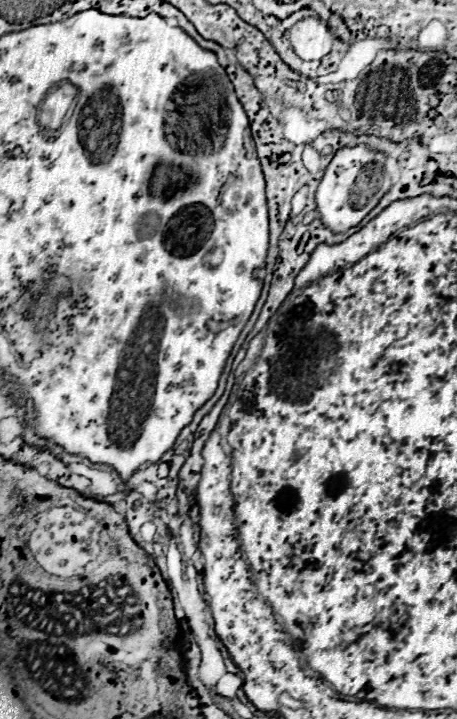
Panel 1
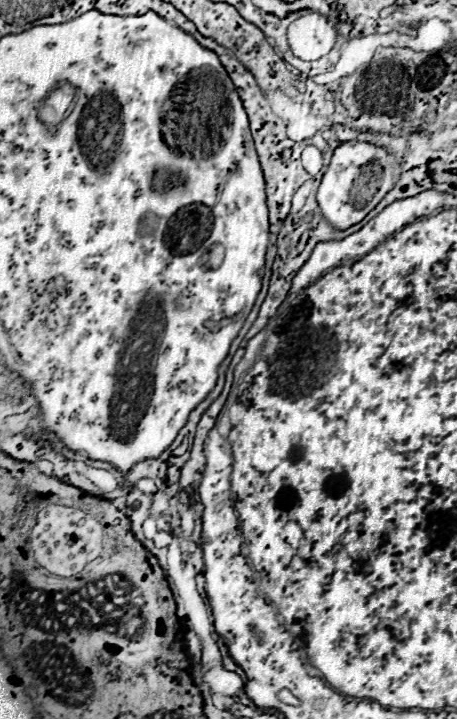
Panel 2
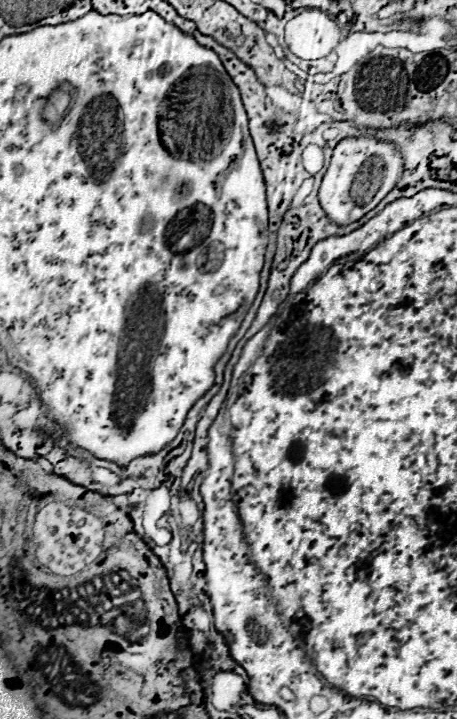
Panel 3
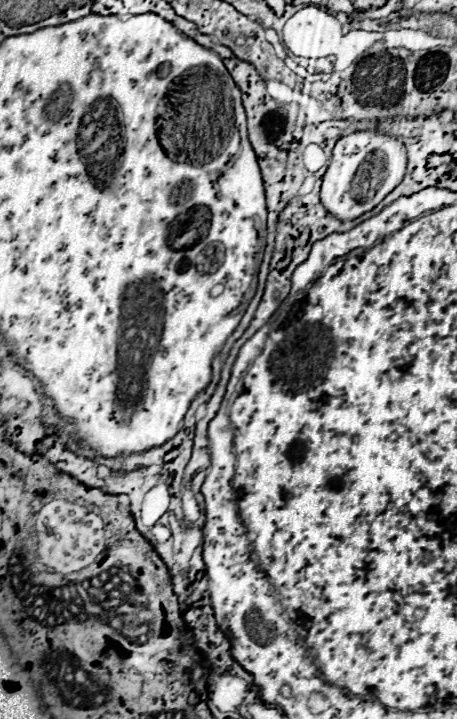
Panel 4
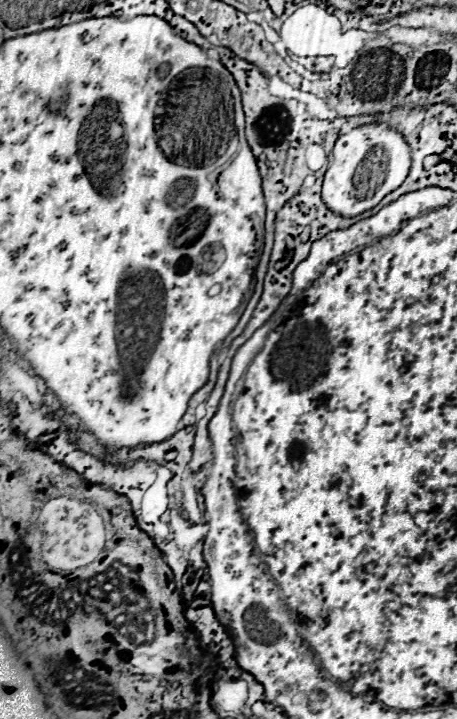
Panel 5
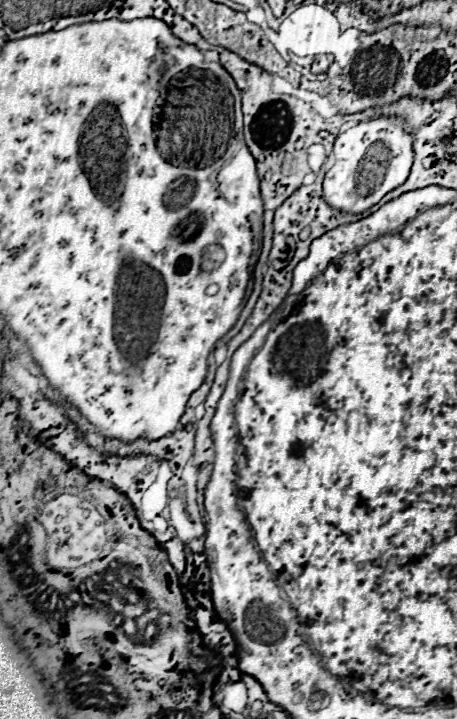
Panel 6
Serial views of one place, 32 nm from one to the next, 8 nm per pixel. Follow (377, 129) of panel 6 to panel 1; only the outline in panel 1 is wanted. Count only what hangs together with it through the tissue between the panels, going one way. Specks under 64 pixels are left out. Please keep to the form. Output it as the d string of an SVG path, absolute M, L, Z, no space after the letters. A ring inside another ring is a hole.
M368 146L342 148L336 152L316 190L316 210L320 212L320 220L324 220L326 228L332 228L336 234L346 232L360 224L362 218L380 202L380 198L390 190L384 172L380 172L384 162L386 158Z

